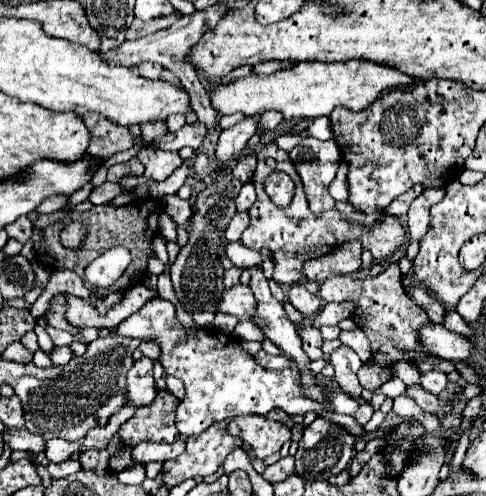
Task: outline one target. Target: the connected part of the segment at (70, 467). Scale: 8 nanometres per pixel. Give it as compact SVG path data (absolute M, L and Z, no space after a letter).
M65 460L65 462L59 462L59 464L49 462L49 464L47 464L47 468L49 468L51 478L63 478L63 476L69 476L69 474L78 472L82 469L82 466L77 460Z

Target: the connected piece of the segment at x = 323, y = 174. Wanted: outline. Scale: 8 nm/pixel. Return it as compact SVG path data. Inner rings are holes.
M309 136L301 144L297 144L289 152L289 156L301 176L309 210L313 214L333 210L335 200L329 196L327 188L337 174L339 158L341 158L335 140L323 142Z

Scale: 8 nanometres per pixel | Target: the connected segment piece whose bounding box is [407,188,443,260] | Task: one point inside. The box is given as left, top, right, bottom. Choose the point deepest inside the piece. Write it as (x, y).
(418, 219)

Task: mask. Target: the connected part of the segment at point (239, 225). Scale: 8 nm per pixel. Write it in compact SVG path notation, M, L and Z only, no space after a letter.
M237 212L237 214L233 216L233 220L229 222L227 230L225 230L225 240L227 240L227 242L239 240L241 234L243 234L243 230L245 230L247 226L249 226L249 214L247 214L247 212Z

